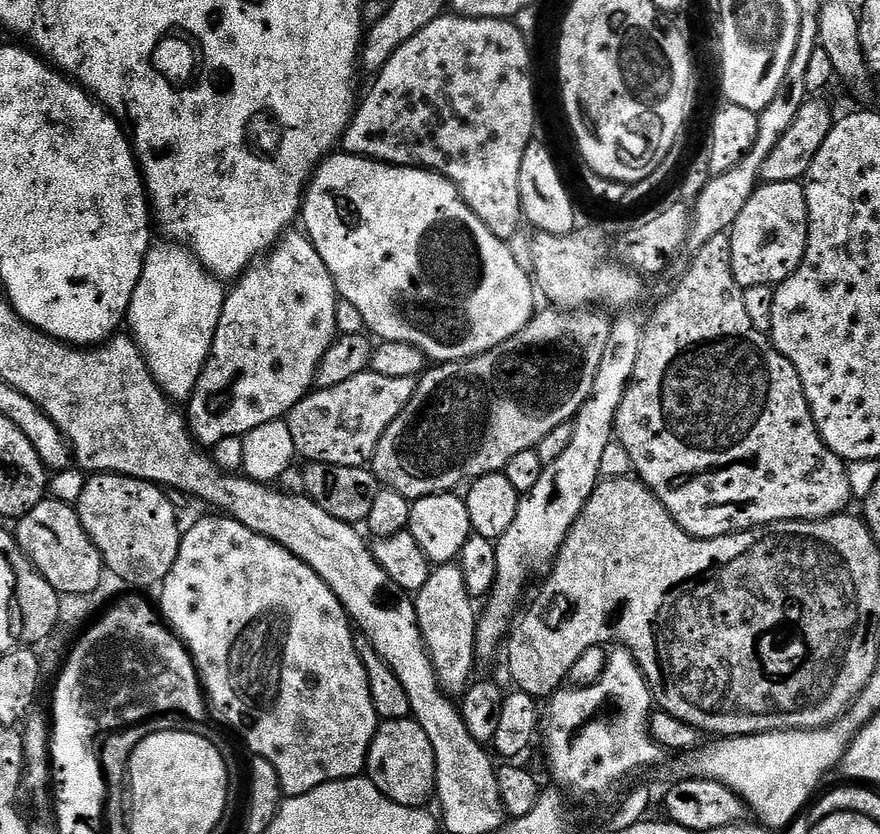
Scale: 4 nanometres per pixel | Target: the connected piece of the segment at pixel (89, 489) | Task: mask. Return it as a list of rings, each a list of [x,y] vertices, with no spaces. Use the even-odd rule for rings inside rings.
[[[95,475],[85,483],[79,500],[74,509],[80,515],[80,524],[84,527],[86,535],[92,539],[94,547],[100,551],[108,572],[114,579],[120,580],[124,588],[152,588],[162,585],[164,579],[170,574],[182,543],[182,528],[172,520],[162,520],[161,511],[154,507],[150,498],[153,489],[142,487],[137,480],[124,479],[116,475]]]

